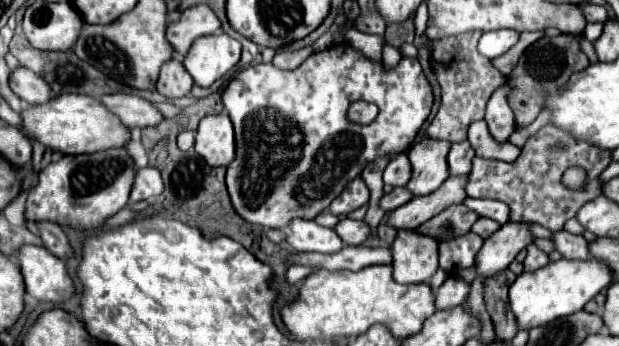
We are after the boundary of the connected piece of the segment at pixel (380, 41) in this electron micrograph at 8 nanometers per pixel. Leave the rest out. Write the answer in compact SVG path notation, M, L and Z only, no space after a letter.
M352 28L346 32L346 40L360 50L362 54L366 54L368 58L374 60L382 60L382 46L384 46L384 38L378 34L364 34L364 32L352 32Z

